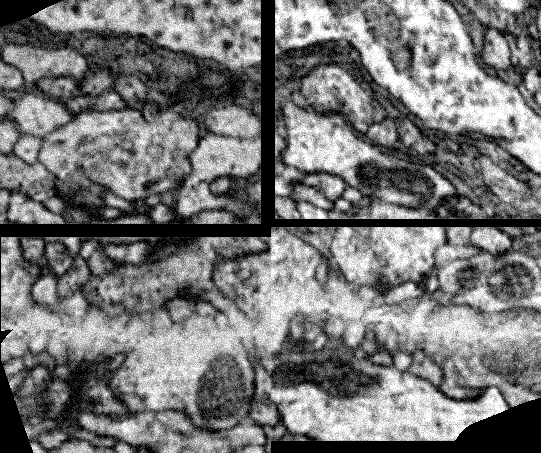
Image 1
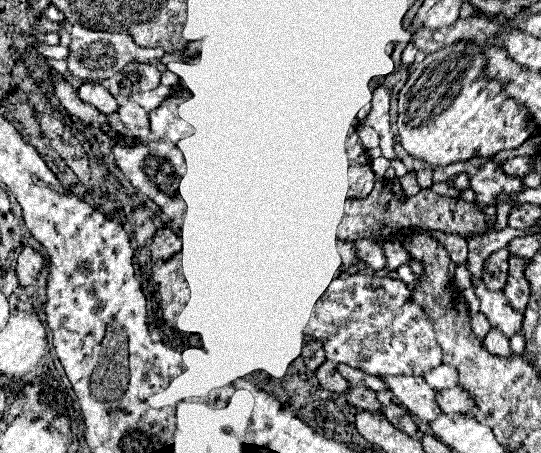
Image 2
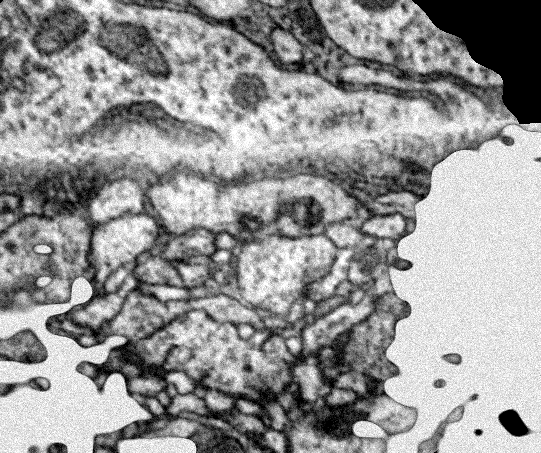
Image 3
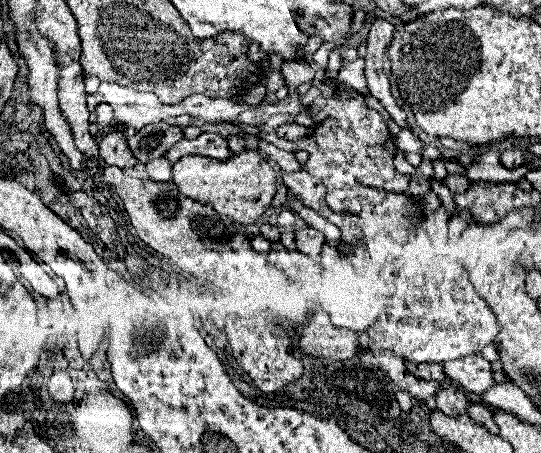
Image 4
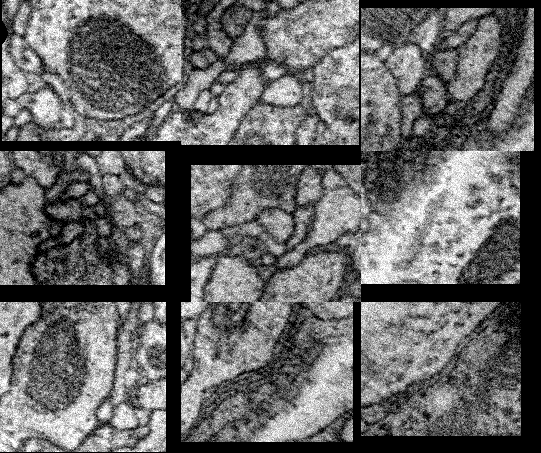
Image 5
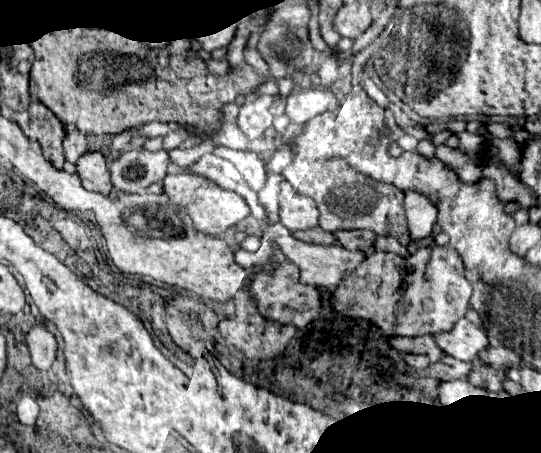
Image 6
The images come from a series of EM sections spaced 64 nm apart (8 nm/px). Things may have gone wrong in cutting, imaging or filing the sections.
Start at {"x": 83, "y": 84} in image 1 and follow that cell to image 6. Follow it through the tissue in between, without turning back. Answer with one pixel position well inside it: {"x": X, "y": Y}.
{"x": 486, "y": 377}

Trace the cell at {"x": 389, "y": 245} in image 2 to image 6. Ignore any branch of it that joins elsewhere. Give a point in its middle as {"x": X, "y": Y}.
{"x": 422, "y": 213}

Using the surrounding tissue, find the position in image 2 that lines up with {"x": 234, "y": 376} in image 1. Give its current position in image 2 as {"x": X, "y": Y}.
{"x": 415, "y": 106}

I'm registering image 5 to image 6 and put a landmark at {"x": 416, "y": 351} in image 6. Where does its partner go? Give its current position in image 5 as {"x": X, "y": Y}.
{"x": 416, "y": 119}

